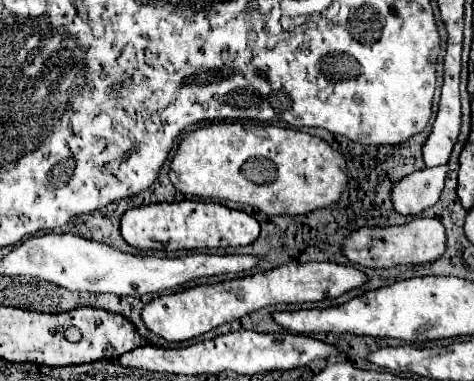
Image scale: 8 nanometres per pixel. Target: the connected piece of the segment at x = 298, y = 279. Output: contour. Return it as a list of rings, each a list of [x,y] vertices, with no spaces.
[[[288,263],[266,273],[246,275],[232,281],[222,281],[214,285],[198,285],[186,289],[182,293],[170,293],[164,297],[152,299],[142,309],[142,321],[148,325],[150,331],[164,337],[166,341],[186,341],[198,337],[218,325],[232,323],[248,313],[254,313],[268,305],[278,303],[310,303],[310,301],[324,301],[340,297],[356,287],[368,283],[368,275],[352,265],[338,265],[338,263]]]

